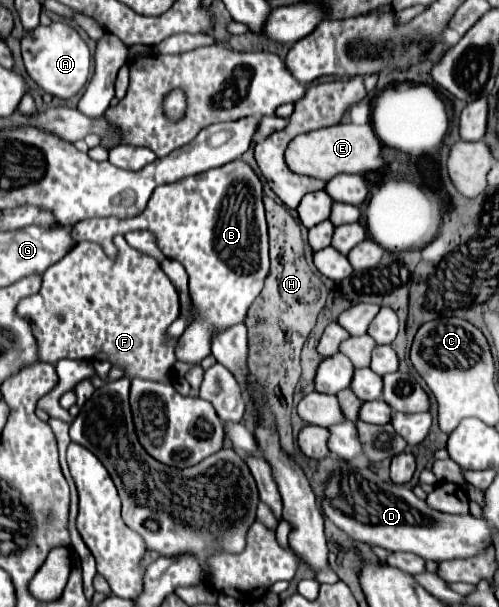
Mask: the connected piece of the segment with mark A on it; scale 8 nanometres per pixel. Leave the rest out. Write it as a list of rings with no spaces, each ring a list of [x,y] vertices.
[[[53,22],[51,26],[37,26],[33,32],[25,32],[21,38],[21,52],[25,60],[25,70],[31,80],[45,92],[57,98],[75,96],[89,80],[91,54],[81,36],[63,22]]]

